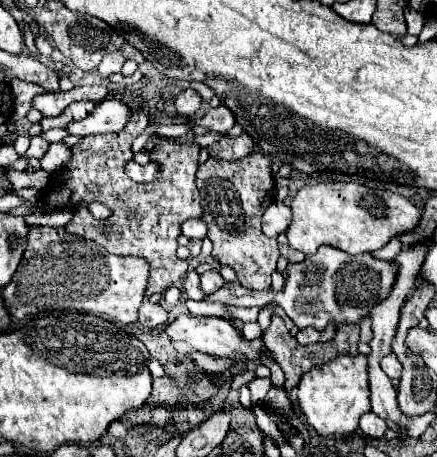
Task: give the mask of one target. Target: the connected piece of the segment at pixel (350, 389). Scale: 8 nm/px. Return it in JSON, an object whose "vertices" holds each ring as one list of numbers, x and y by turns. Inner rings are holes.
{"vertices":[[341,354,331,362,311,368,297,386,299,406,307,424,321,436,347,436,359,428,359,416,369,412,369,380,365,354]]}

